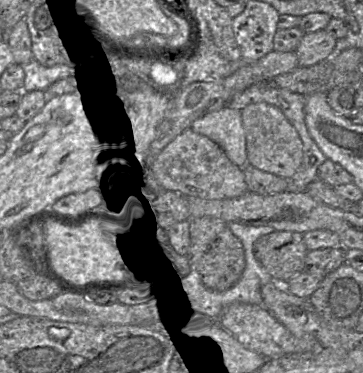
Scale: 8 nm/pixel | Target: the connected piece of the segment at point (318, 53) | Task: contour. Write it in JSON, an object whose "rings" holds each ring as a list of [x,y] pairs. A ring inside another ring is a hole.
{"rings":[[[325,30],[305,34],[294,51],[299,67],[310,67],[328,60],[333,54],[336,41]]]}

